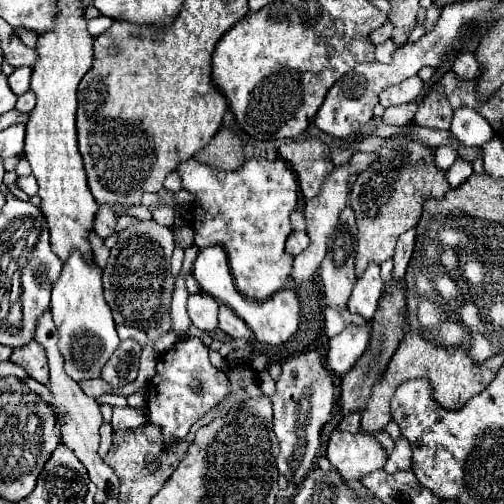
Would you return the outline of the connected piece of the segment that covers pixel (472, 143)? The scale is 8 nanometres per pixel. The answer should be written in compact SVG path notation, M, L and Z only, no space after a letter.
M459 109L453 115L451 133L467 147L481 147L485 141L493 137L491 125L471 109Z

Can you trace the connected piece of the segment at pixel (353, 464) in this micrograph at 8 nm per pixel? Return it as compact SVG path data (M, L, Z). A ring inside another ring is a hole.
M335 429L329 439L327 459L345 481L359 481L371 471L383 469L387 461L387 451L367 433L347 433Z

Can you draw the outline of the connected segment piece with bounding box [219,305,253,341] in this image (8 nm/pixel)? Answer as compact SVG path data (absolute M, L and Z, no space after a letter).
M219 305L219 329L231 337L245 337L245 339L253 339L251 329L243 323L243 319L239 319L229 307Z

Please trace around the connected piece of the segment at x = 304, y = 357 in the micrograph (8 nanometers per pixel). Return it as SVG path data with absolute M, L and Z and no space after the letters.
M303 351L299 355L283 361L283 371L281 371L281 377L277 379L277 391L271 397L271 403L273 403L273 413L275 413L275 419L273 419L275 435L277 435L277 441L279 441L279 447L281 447L281 451L277 455L277 469L279 469L279 473L283 473L287 477L287 481L299 485L305 479L305 475L309 473L313 459L317 457L317 451L319 451L319 445L321 445L321 429L329 421L333 405L335 405L333 377L325 369L323 357L311 355L311 351Z

